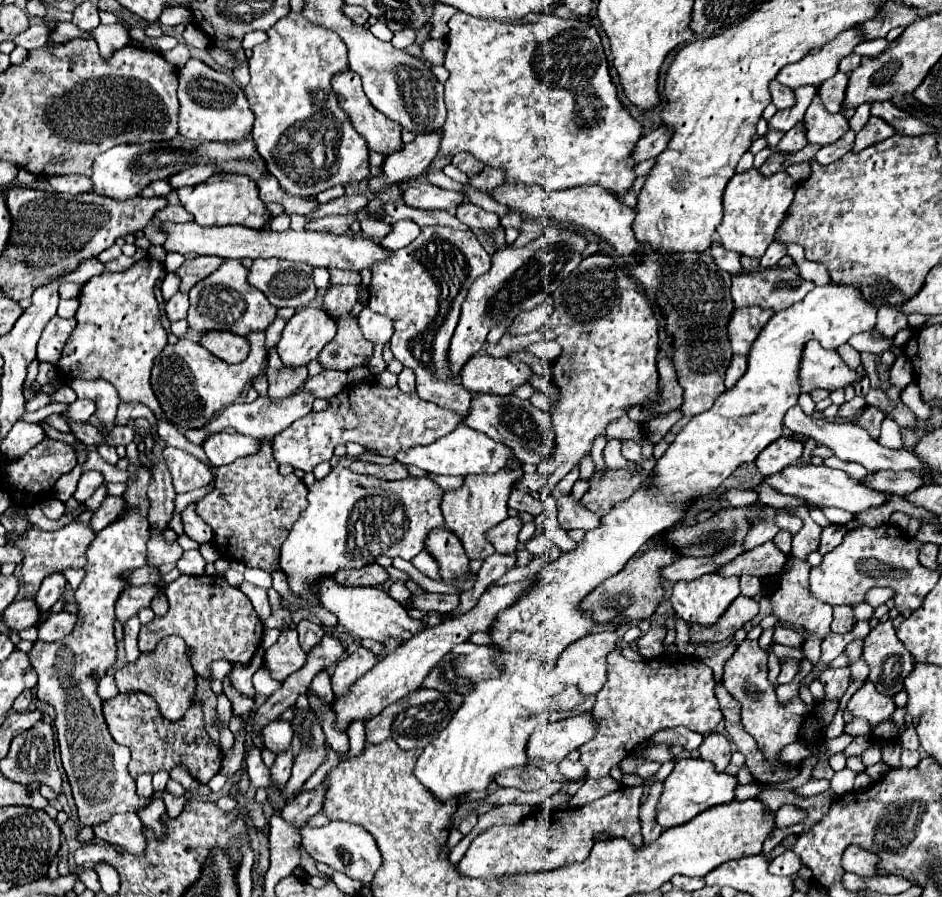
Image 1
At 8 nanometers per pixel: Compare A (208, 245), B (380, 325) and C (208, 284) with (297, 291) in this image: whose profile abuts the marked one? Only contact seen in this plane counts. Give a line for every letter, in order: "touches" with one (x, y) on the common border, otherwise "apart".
A: touches (285, 259)
B: apart
C: touches (260, 291)

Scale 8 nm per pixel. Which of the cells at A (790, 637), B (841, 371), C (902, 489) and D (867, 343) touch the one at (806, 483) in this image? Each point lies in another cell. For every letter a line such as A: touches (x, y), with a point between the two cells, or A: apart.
A: apart
B: apart
C: touches (873, 489)
D: apart

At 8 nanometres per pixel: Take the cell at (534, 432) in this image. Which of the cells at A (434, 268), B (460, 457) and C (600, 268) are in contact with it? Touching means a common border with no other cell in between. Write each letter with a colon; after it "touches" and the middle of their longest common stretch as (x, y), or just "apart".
A: touches (469, 405)
B: touches (490, 437)
C: touches (554, 436)

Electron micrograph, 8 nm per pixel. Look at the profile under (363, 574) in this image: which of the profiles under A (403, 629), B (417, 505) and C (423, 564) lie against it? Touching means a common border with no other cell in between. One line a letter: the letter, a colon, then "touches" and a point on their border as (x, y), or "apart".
A: touches (352, 585)
B: touches (352, 568)
C: apart

